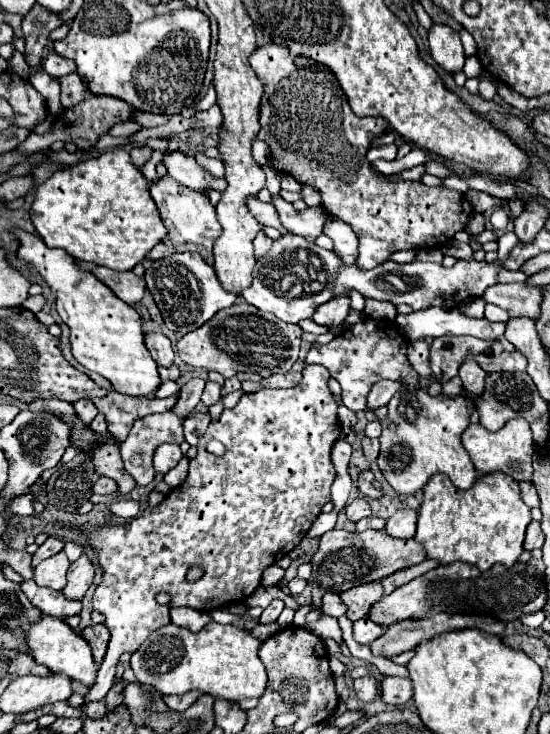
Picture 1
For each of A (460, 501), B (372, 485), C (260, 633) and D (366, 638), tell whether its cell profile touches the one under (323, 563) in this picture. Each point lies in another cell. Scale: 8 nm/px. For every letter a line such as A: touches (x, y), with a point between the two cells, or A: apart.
A: touches (421, 546)
B: apart
C: apart
D: apart

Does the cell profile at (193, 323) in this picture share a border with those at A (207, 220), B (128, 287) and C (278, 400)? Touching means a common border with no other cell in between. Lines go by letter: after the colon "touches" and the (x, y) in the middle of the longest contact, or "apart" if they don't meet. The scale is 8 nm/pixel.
A: touches (196, 253)
B: touches (145, 284)
C: apart

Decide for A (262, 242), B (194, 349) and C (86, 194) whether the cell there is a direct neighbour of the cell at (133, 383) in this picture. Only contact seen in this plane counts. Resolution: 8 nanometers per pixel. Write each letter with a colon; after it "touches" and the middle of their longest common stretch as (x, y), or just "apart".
A: apart
B: apart
C: touches (55, 247)

